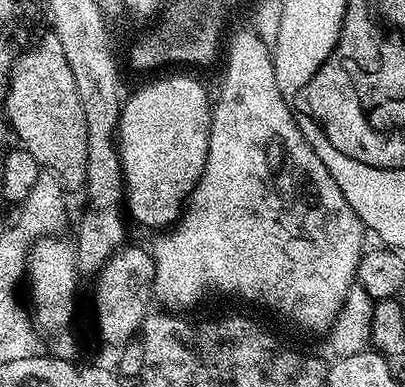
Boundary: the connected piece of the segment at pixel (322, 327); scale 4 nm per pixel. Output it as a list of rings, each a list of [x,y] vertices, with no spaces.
[[[245,27],[240,29],[232,37],[232,42],[227,42],[228,66],[224,69],[224,81],[219,82],[220,97],[214,101],[212,107],[212,122],[210,123],[210,147],[206,155],[206,163],[198,183],[192,188],[192,196],[188,198],[180,220],[167,231],[161,232],[160,237],[153,245],[150,252],[156,268],[156,280],[154,282],[154,297],[161,301],[163,308],[168,311],[188,311],[191,305],[199,303],[203,297],[211,293],[225,293],[228,297],[241,297],[244,301],[253,301],[256,305],[265,305],[272,313],[293,321],[300,329],[309,329],[312,333],[327,334],[336,316],[340,314],[342,303],[346,295],[351,291],[356,281],[356,272],[360,262],[361,253],[365,252],[364,237],[366,230],[364,224],[358,219],[356,212],[346,203],[346,195],[334,183],[330,171],[326,171],[326,163],[314,155],[310,143],[302,135],[300,128],[296,126],[294,115],[282,99],[282,91],[278,91],[278,79],[276,78],[276,63],[273,50],[258,37],[254,29]]]

